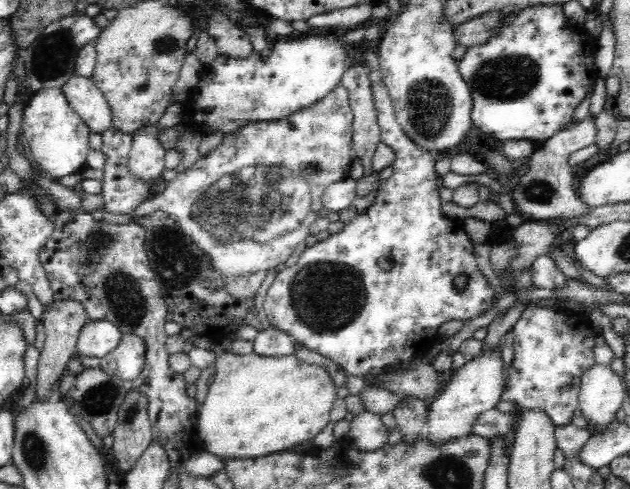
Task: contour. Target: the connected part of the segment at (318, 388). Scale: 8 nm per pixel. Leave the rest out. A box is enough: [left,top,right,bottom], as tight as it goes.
[179,329,337,459]

